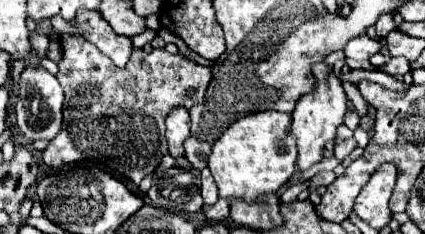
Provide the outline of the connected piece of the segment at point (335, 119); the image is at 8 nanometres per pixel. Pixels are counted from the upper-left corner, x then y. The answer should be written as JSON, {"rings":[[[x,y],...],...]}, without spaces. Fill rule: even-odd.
{"rings":[[[315,64],[313,66],[313,74],[315,74],[315,90],[311,94],[305,94],[303,98],[299,98],[291,118],[291,134],[297,140],[297,170],[299,172],[307,172],[311,166],[319,164],[323,160],[323,148],[329,140],[335,140],[337,136],[337,128],[343,124],[343,116],[347,112],[345,106],[345,90],[341,86],[341,80],[333,74],[333,68],[327,64]]]}

